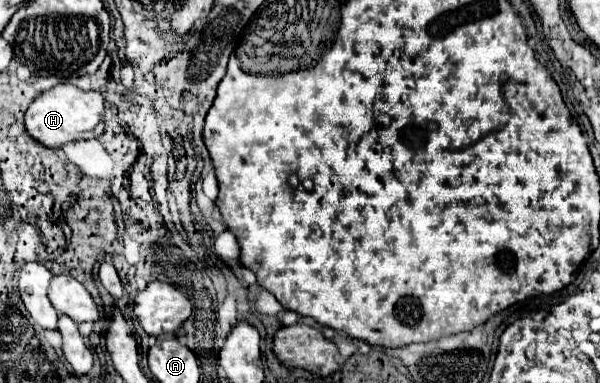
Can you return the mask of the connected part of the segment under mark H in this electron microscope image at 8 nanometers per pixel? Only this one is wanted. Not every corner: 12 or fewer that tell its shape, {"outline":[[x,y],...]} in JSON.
{"outline":[[73,84],[39,94],[25,128],[43,146],[101,138],[105,98]]}

